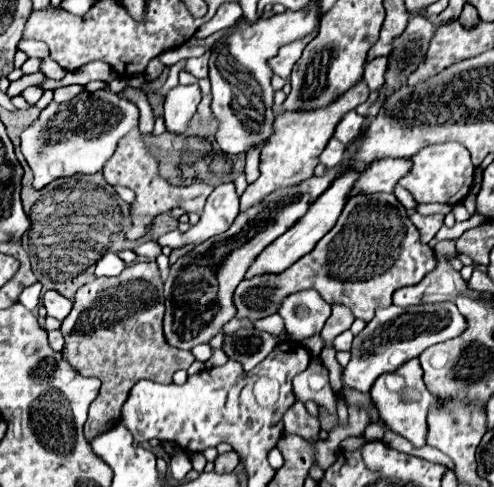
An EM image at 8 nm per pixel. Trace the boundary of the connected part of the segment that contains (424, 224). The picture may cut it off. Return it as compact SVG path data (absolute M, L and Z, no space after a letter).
M412 213L412 215L410 215L410 221L418 227L420 237L422 237L422 243L428 243L428 241L438 233L438 229L443 226L444 215L436 213L424 217L424 215L420 213Z

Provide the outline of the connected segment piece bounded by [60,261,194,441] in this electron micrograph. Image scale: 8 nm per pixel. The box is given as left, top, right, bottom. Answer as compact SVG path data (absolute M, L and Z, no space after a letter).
M156 261L132 263L122 275L94 279L76 291L74 309L60 327L64 335L62 357L74 369L80 369L84 377L98 377L102 381L100 393L88 411L88 441L120 421L120 409L136 381L150 379L168 385L178 369L188 369L194 363L192 351L168 347L162 317L164 295Z

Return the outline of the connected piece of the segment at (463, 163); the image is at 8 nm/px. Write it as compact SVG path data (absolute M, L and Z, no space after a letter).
M440 143L430 145L418 151L414 157L410 157L414 167L406 177L400 179L400 185L408 189L418 203L446 203L456 205L462 203L464 197L470 193L472 181L474 181L474 165L470 161L468 149L460 143Z

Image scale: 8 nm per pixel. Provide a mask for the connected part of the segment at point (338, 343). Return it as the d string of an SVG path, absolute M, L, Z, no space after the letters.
M344 331L344 333L340 333L340 335L334 339L334 347L336 347L336 351L350 351L350 347L352 347L352 339L354 339L352 331Z

